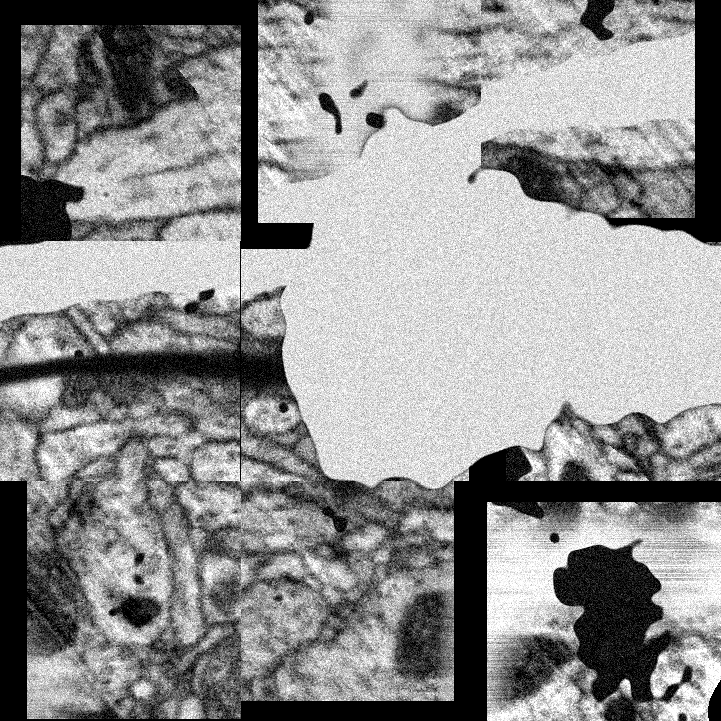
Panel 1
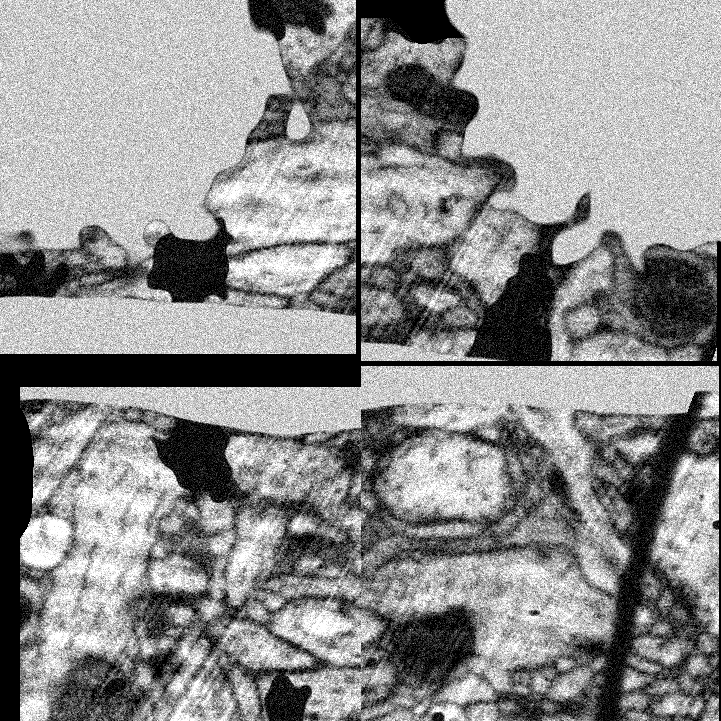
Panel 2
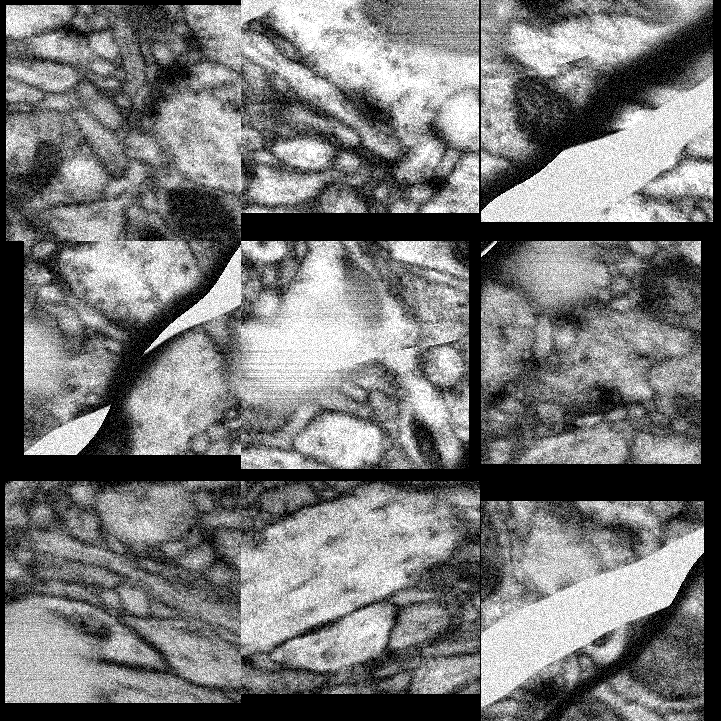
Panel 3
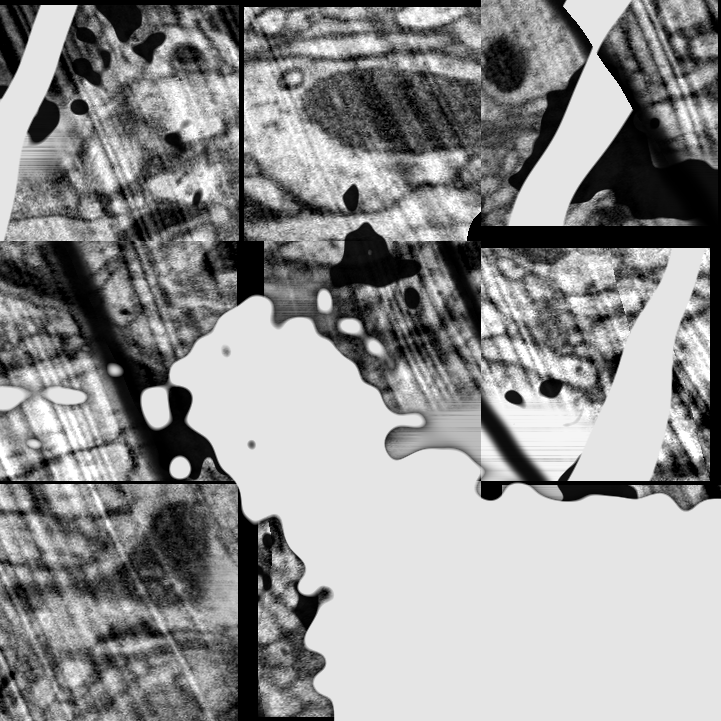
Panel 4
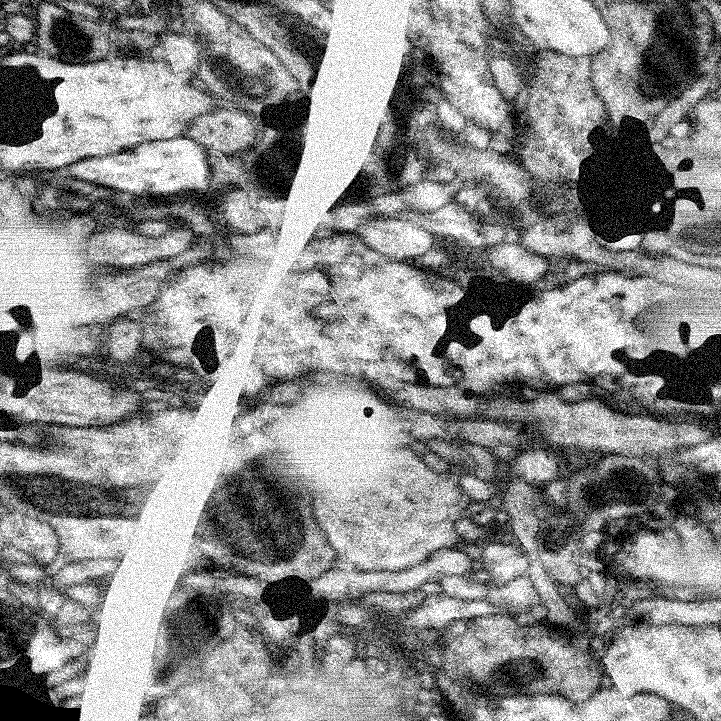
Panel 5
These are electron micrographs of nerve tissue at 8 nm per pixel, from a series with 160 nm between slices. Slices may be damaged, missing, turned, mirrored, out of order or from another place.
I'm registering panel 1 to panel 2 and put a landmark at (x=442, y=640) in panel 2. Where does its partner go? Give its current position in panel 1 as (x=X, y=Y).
(x=329, y=489)

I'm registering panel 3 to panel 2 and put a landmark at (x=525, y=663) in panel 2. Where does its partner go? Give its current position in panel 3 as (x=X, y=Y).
(x=194, y=423)

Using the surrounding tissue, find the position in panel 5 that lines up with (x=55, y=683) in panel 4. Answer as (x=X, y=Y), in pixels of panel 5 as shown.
(x=96, y=588)

